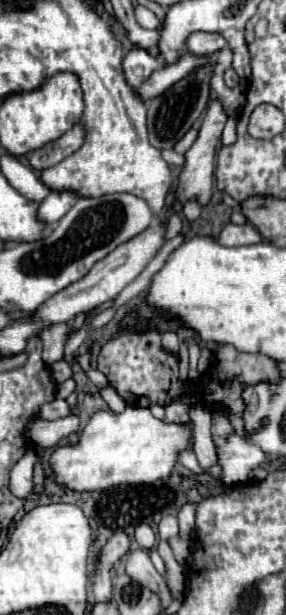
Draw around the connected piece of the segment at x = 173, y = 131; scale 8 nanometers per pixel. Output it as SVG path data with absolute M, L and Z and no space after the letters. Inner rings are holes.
M207 61L193 73L189 73L185 79L177 81L173 87L169 87L163 95L153 97L147 101L147 127L149 127L149 141L155 149L173 149L175 143L191 129L191 125L201 117L201 113L207 107L209 95L211 95L211 77L213 77L215 61Z

